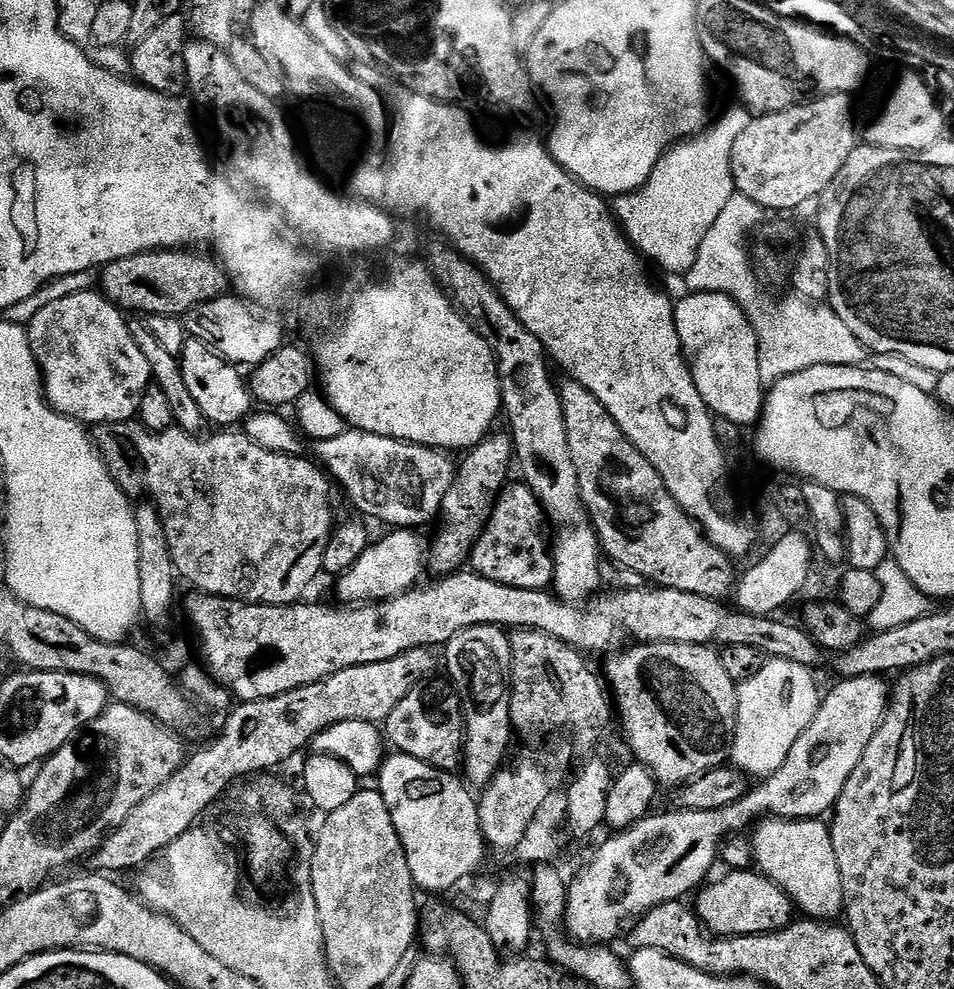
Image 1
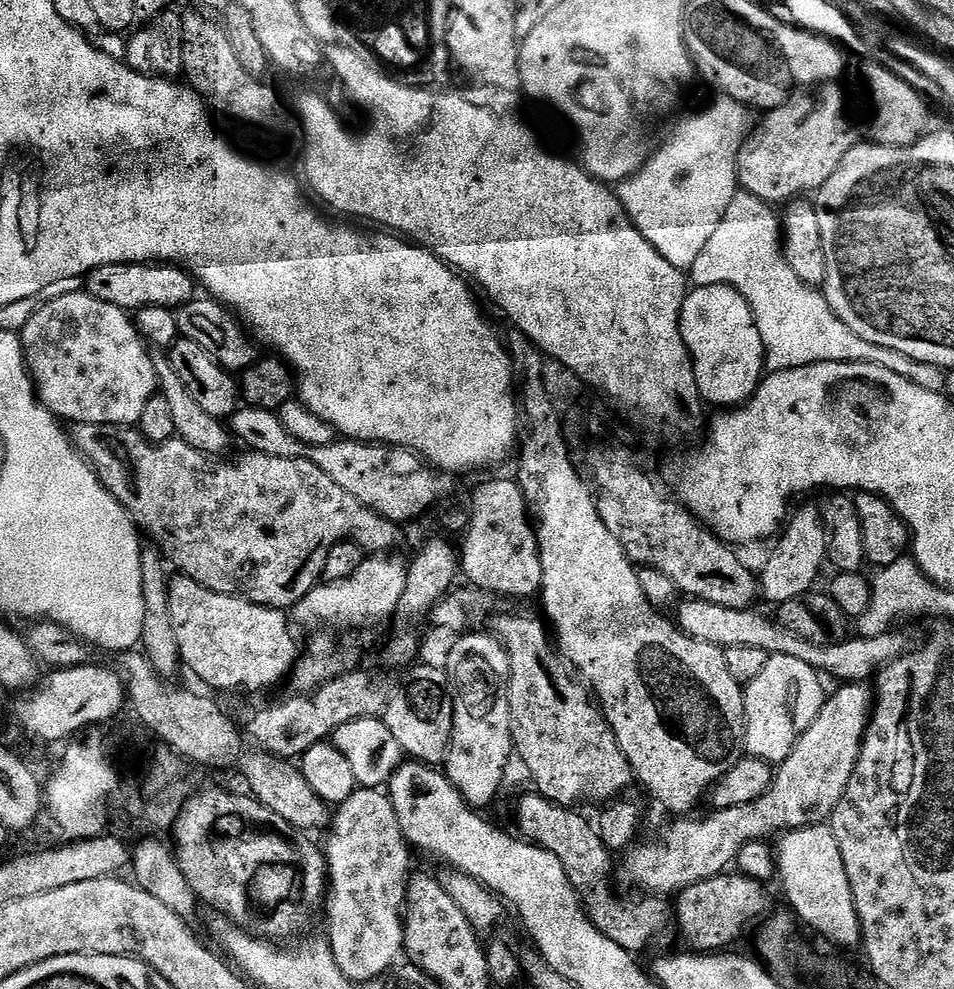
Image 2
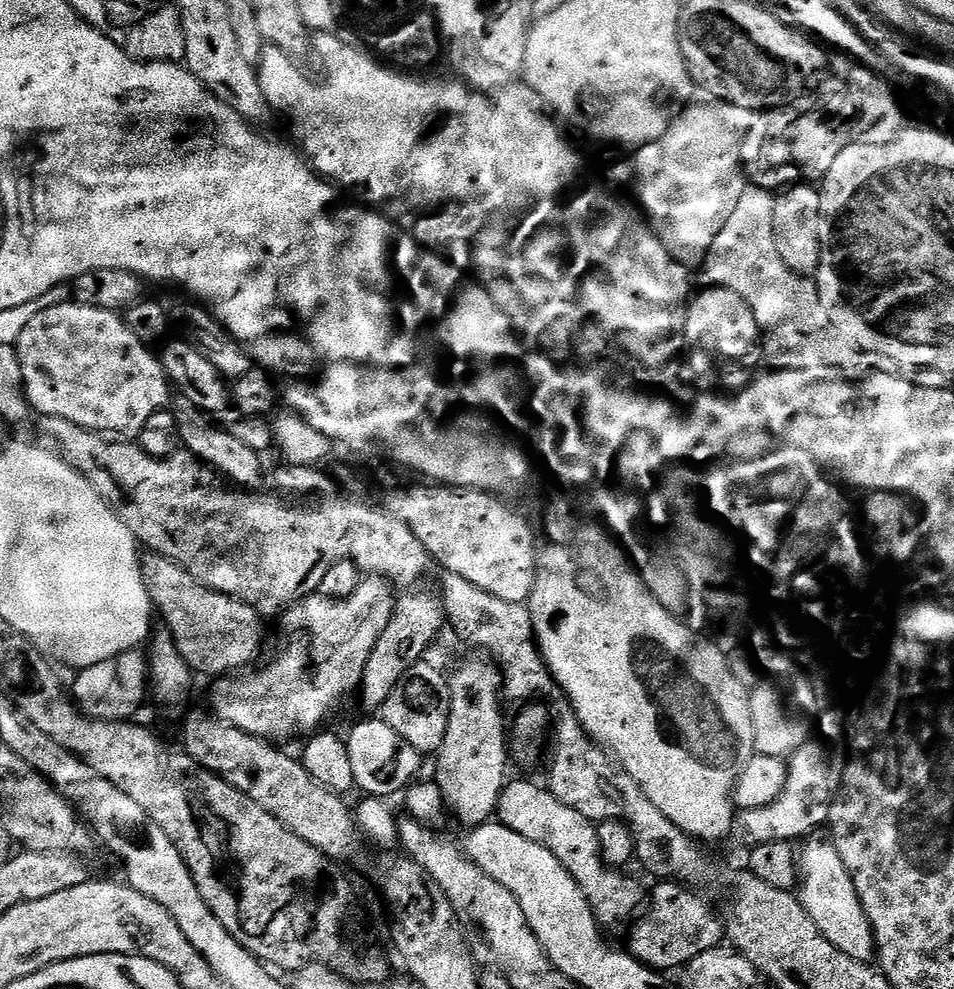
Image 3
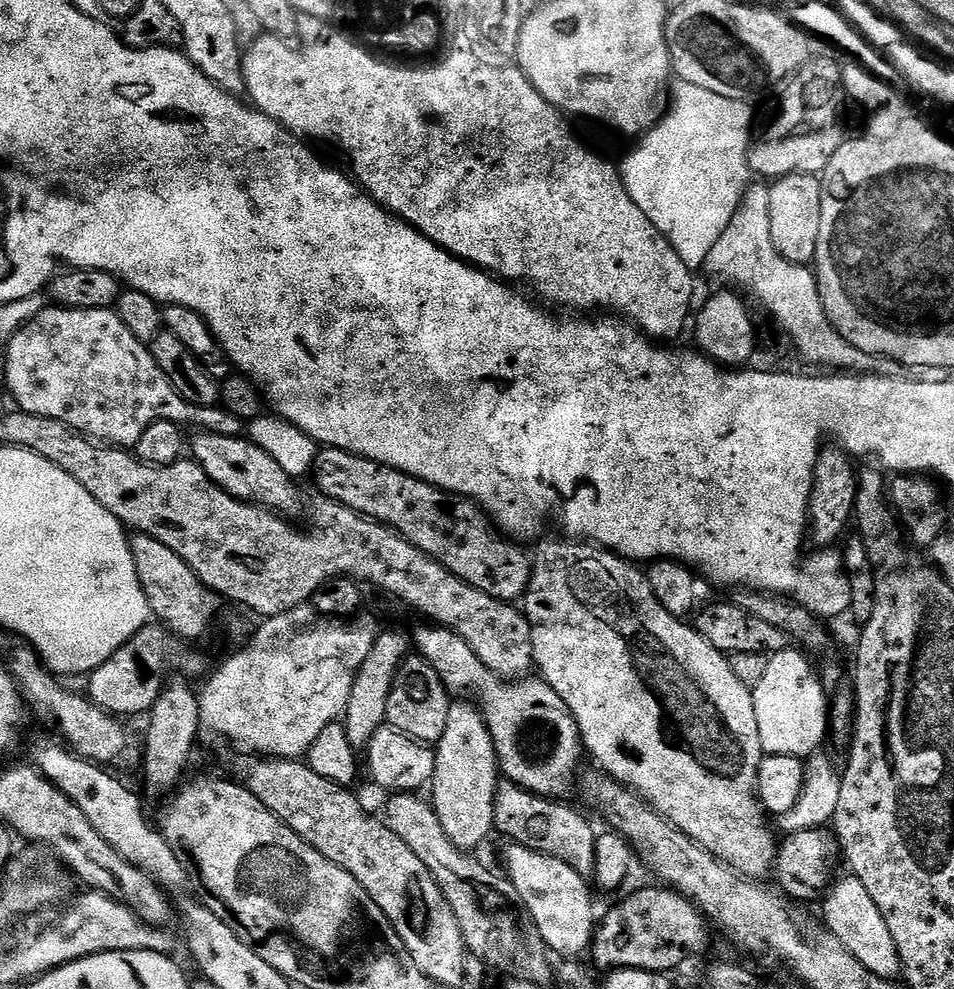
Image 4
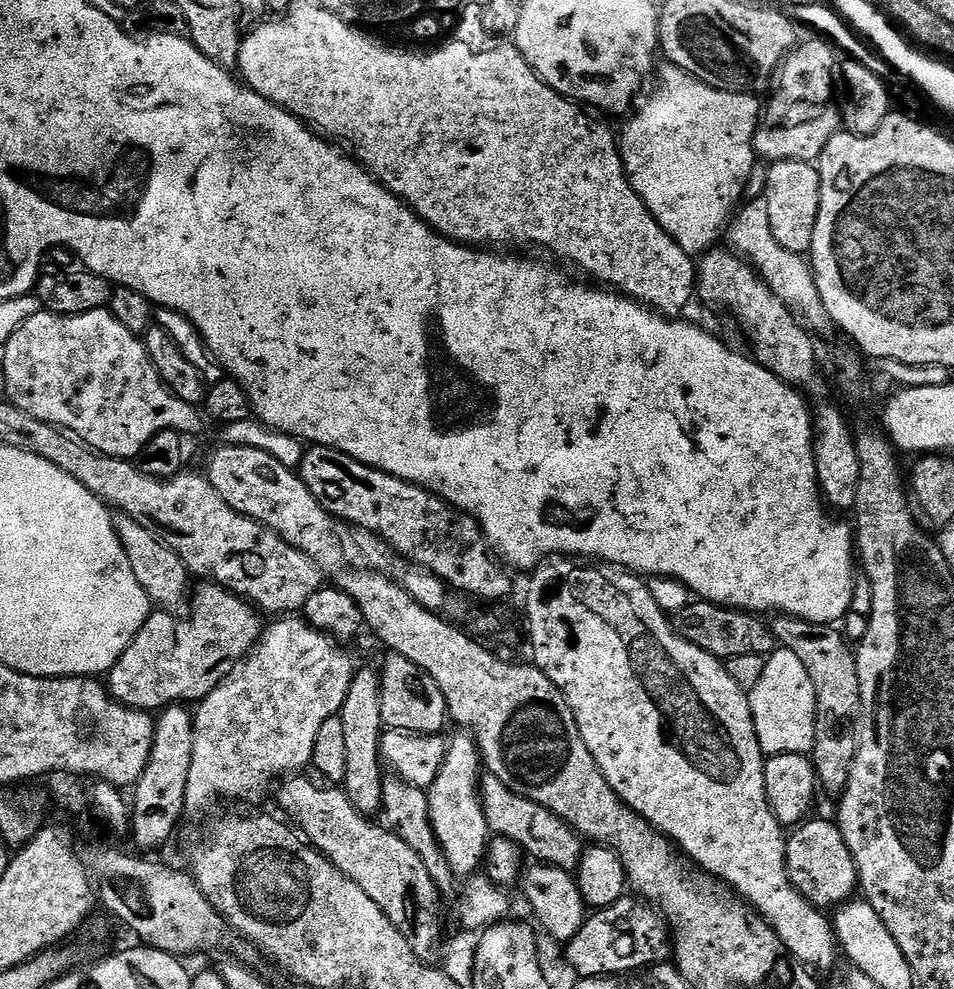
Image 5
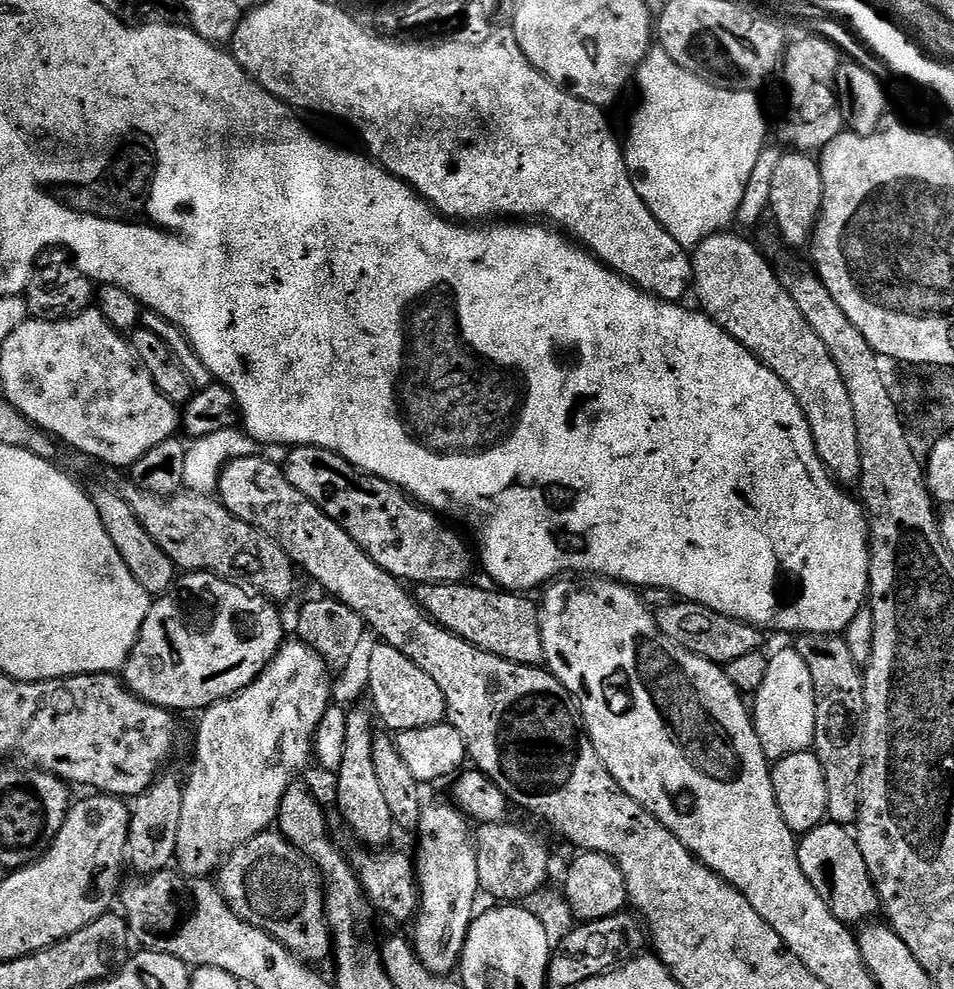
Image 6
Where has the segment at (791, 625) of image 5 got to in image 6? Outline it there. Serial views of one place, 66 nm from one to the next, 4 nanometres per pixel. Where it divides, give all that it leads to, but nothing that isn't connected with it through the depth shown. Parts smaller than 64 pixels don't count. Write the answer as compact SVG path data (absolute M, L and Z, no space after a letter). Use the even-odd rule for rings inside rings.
M800 634L795 640L796 653L814 678L814 751L818 762L822 762L822 774L826 774L827 819L834 824L852 826L860 811L860 771L864 765L866 694L862 665L854 662L843 635Z

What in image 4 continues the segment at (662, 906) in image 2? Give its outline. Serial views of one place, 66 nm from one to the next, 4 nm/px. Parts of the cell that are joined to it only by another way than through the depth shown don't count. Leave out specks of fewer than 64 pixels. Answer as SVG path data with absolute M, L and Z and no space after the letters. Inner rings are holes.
M507 782L497 783L496 793L494 794L494 822L496 823L495 831L497 833L501 832L501 834L506 838L505 841L511 842L513 844L521 844L523 848L529 848L535 852L541 852L550 858L558 858L558 862L566 862L566 866L570 866L576 870L580 876L585 878L591 877L593 875L592 867L594 866L594 850L596 849L596 838L598 835L597 829L592 829L591 822L588 821L582 813L575 812L575 810L572 809L570 805L564 803L568 802L561 802L559 799L549 798L547 796L536 796L533 794L533 792L528 792L525 790L525 788L520 788L516 784L510 784Z

